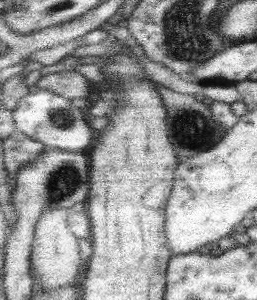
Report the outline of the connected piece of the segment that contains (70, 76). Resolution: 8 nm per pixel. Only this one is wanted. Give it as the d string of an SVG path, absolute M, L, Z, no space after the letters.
M64 71L42 76L34 86L38 89L46 89L58 93L58 96L73 98L84 98L90 90L90 81L75 71Z

